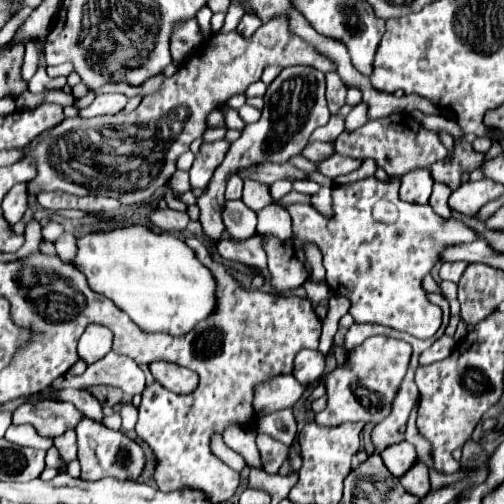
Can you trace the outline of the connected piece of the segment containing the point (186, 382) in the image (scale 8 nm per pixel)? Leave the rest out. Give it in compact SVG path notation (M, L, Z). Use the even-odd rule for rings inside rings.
M151 362L149 364L149 370L151 374L155 376L155 380L159 384L163 384L167 390L171 392L177 392L177 394L187 394L191 392L199 378L193 370L187 370L187 368L181 368L177 364L171 364L171 362Z

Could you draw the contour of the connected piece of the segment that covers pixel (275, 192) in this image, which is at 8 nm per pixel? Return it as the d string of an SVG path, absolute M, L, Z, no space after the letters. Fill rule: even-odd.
M279 180L271 185L270 193L275 201L279 201L283 196L292 190L292 183L288 180Z

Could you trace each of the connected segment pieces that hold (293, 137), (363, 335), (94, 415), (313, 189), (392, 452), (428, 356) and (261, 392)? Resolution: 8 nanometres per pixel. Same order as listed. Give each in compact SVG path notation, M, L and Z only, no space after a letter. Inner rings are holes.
M289 66L271 82L265 94L265 108L255 124L247 124L239 140L235 140L219 168L249 168L263 162L283 164L299 154L315 128L329 122L325 102L325 74L311 66Z
M353 324L345 334L345 356L351 354L359 344L363 344L363 340L367 340L373 334L399 334L399 332L377 324Z
M69 388L57 390L57 392L53 392L53 400L71 402L73 406L77 406L91 420L101 420L103 418L101 404L87 390L69 390Z
M303 180L303 182L295 182L293 190L299 192L299 194L305 194L305 196L313 196L313 194L317 194L319 184L313 182L313 180Z
M401 442L401 444L395 444L395 446L389 446L387 450L383 450L381 454L385 466L389 468L389 472L393 476L401 476L405 474L409 468L413 468L413 462L417 462L417 454L415 454L415 448L407 442Z
M441 336L429 350L425 350L421 356L419 356L419 364L421 366L427 366L427 364L433 364L433 362L439 362L439 360L445 360L451 350L455 346L455 340L451 336Z
M291 374L277 376L273 380L265 380L265 384L257 384L253 408L257 408L257 412L293 408L303 394L305 386L299 384Z

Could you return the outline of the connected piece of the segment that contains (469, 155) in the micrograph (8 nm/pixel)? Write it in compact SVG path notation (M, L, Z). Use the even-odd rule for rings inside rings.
M459 140L459 142L455 142L453 152L443 162L433 164L429 168L429 172L435 182L447 184L451 190L457 190L461 184L461 172L471 172L481 162L483 162L483 154L473 152L473 148L469 144L461 144L461 140Z

